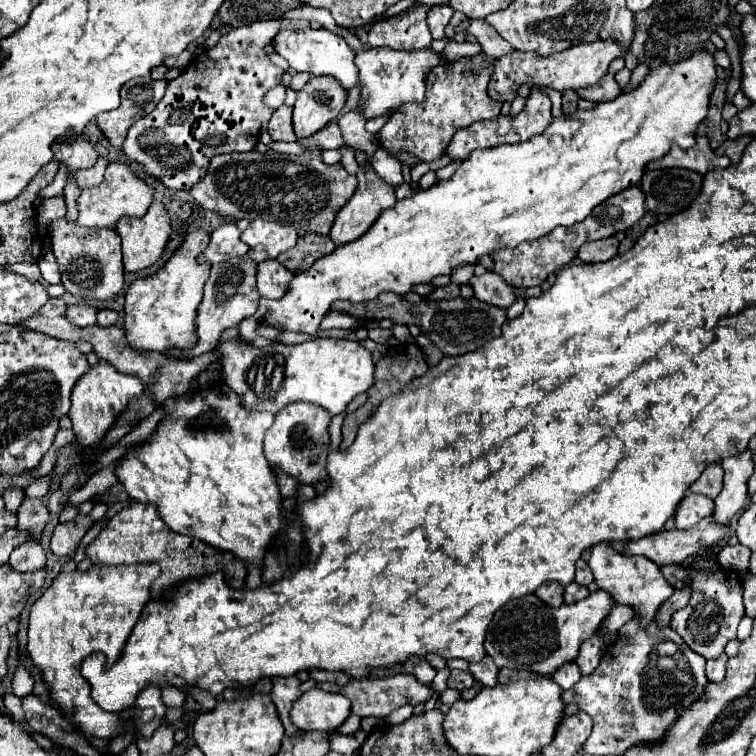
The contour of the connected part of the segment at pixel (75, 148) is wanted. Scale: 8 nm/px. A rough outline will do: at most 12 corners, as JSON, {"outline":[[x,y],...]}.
{"outline":[[82,137],[58,145],[54,159],[68,173],[90,169],[98,153]]}

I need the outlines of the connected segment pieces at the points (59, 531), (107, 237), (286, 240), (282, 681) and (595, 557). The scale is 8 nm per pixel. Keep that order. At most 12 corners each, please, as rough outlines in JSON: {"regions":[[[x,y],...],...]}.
{"regions":[[[86,515],[56,525],[52,553],[72,557],[92,521]],[[66,219],[50,227],[62,285],[108,301],[124,287],[120,237]],[[252,221],[240,237],[256,263],[296,245],[290,225]],[[272,677],[270,697],[278,707],[286,735],[300,731],[288,717],[292,703],[302,695],[300,681]],[[608,541],[588,565],[616,603],[634,605],[642,627],[674,593],[658,565]]]}

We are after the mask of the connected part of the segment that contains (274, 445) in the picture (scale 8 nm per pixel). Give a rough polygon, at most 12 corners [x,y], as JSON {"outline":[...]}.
{"outline":[[282,409],[264,437],[270,465],[314,485],[326,479],[330,413]]}

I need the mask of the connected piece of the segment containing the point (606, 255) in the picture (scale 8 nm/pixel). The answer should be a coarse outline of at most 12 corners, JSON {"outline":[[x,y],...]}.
{"outline":[[606,237],[578,249],[582,263],[600,263],[616,255],[618,239]]}

